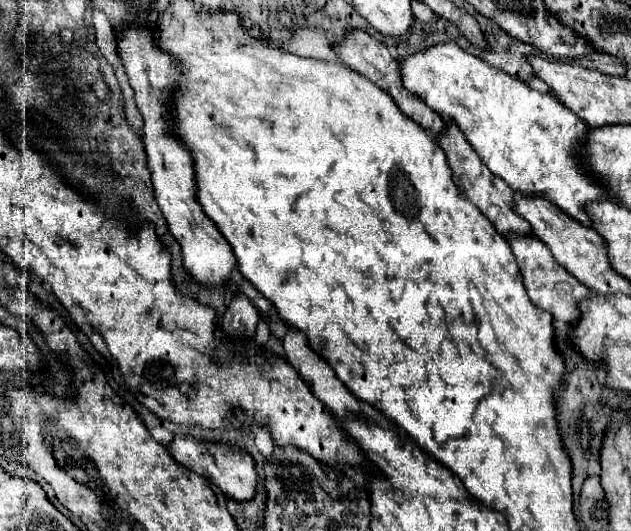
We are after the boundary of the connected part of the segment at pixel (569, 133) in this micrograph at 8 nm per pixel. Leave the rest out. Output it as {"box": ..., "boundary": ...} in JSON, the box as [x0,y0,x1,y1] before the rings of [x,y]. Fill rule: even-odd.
{"box":[400,41,608,225],"boundary":[[[454,41],[428,47],[424,51],[418,51],[402,59],[400,75],[404,87],[412,95],[420,97],[436,113],[456,119],[466,141],[474,147],[474,151],[480,155],[486,167],[496,177],[504,179],[512,189],[522,191],[524,195],[542,193],[546,199],[552,199],[552,203],[556,203],[562,211],[568,211],[568,215],[572,215],[574,219],[580,219],[580,223],[584,225],[590,225],[590,219],[584,213],[584,205],[588,201],[608,199],[608,193],[602,191],[604,187],[596,183],[578,161],[576,147],[582,143],[582,137],[586,135],[588,127],[552,95],[540,93],[530,85],[526,85],[524,81],[490,67],[486,61],[462,51]]]}

